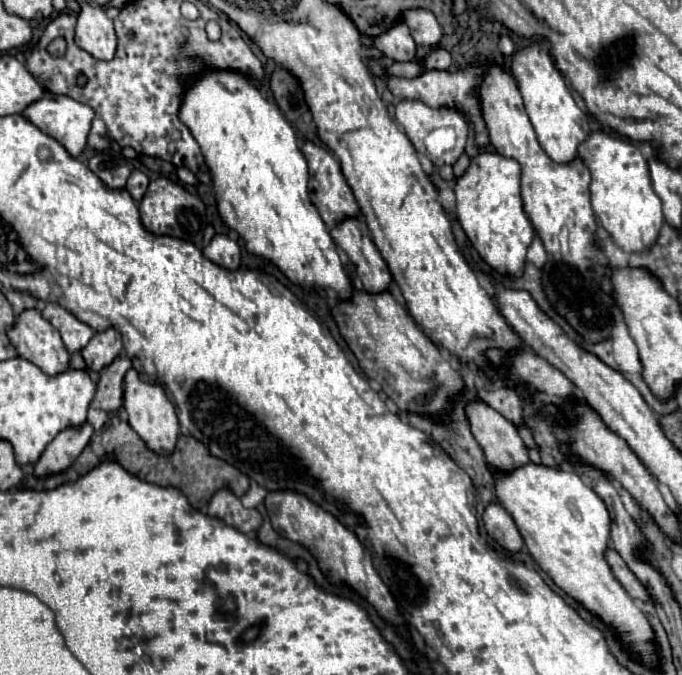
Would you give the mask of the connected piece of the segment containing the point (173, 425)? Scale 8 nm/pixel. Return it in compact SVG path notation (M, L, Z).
M135 369L127 371L125 377L125 411L129 417L129 425L135 429L135 433L145 441L145 445L157 453L157 455L171 455L175 451L175 443L179 439L179 421L173 403L167 399L165 389L159 383L147 383L143 381Z

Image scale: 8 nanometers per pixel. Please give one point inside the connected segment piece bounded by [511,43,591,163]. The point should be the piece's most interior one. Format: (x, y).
(561, 126)

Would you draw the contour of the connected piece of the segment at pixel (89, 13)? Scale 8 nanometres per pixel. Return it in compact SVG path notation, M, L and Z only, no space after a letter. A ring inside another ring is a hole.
M81 3L81 13L75 27L75 43L95 59L111 61L117 51L117 35L113 21L97 5Z

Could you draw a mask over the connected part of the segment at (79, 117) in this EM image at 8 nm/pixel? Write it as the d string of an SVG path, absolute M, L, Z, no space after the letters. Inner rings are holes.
M45 95L43 99L31 103L25 111L23 117L27 117L35 127L39 127L43 133L49 137L55 137L71 157L79 157L87 145L87 137L91 131L91 121L93 121L93 109L89 105L83 105L71 97L65 95Z

